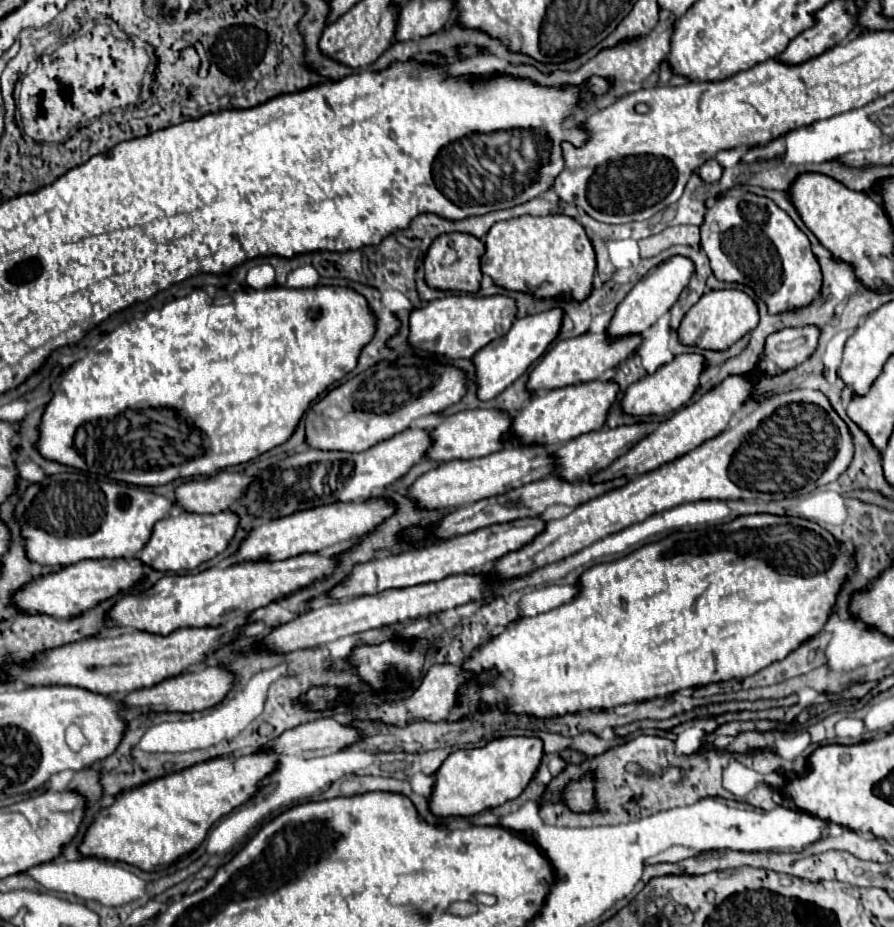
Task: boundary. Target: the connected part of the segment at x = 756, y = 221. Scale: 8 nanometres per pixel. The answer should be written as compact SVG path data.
M745 194L741 198L721 196L719 200L715 200L705 214L705 222L701 224L701 246L709 256L713 276L719 282L749 286L755 292L755 298L765 302L769 314L791 312L821 298L823 276L819 262L811 250L809 238L795 226L787 212L783 212L773 200L765 196Z

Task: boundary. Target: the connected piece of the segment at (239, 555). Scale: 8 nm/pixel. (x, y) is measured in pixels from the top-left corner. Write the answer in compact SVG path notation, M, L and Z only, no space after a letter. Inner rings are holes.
M381 498L365 500L365 502L337 502L331 506L319 506L313 510L303 510L295 512L285 518L271 520L267 524L255 526L241 542L233 558L237 562L259 562L259 560L287 560L305 552L321 552L325 548L343 544L353 540L355 536L365 536L369 534L377 524L381 524L385 518L393 514L393 504Z

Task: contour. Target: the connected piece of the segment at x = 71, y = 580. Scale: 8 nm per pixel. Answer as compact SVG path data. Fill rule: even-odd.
M137 558L121 560L83 560L71 566L65 566L59 572L39 576L23 584L17 592L11 594L11 602L21 614L49 614L53 618L71 618L93 608L97 602L115 596L121 590L129 590L143 576L141 562Z

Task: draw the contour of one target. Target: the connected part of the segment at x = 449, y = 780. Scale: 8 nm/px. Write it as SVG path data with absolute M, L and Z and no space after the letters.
M509 736L489 742L485 748L457 750L435 772L429 810L433 816L475 816L517 798L537 772L543 758L543 742L539 738Z

